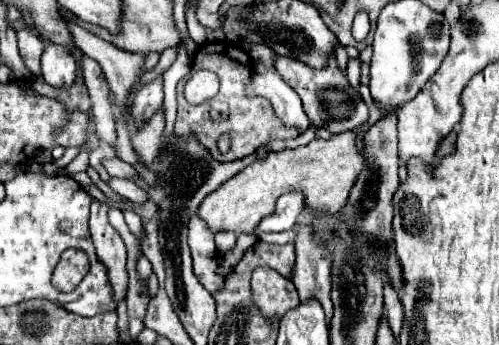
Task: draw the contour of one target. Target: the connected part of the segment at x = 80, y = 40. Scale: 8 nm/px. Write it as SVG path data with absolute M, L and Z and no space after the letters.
M62 17L62 19L66 21L66 25L70 29L76 49L80 49L82 55L92 57L102 67L104 77L110 85L110 91L116 95L118 107L124 107L132 85L142 75L140 67L142 67L144 55L118 49L116 45L112 45L112 43L100 39L98 35L90 33L88 29L76 25L72 19L68 19L68 17Z

